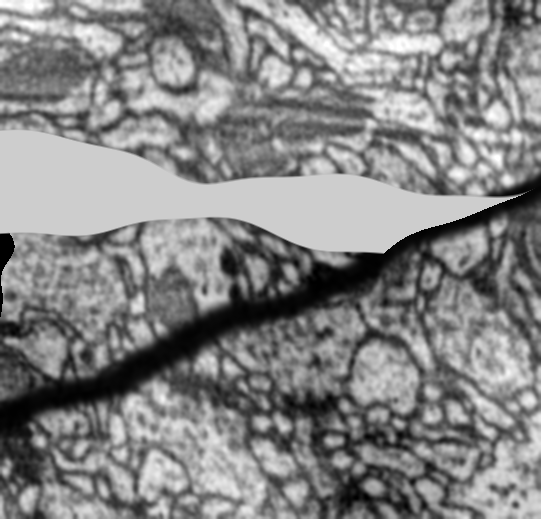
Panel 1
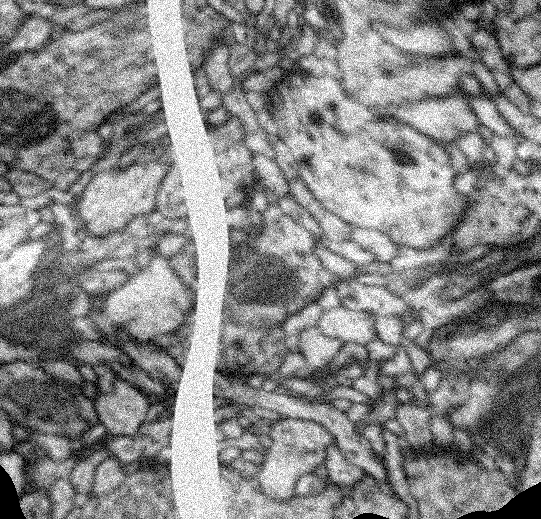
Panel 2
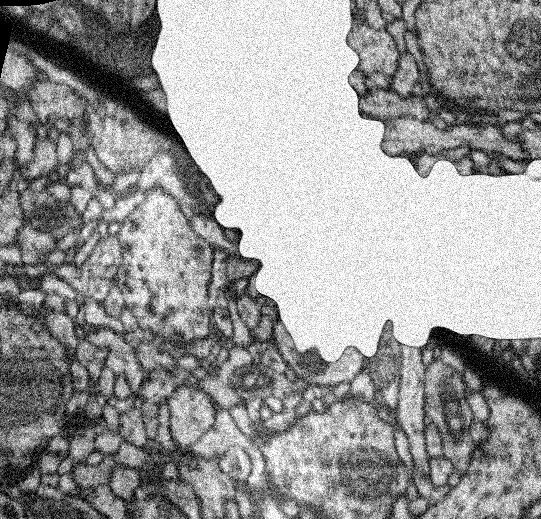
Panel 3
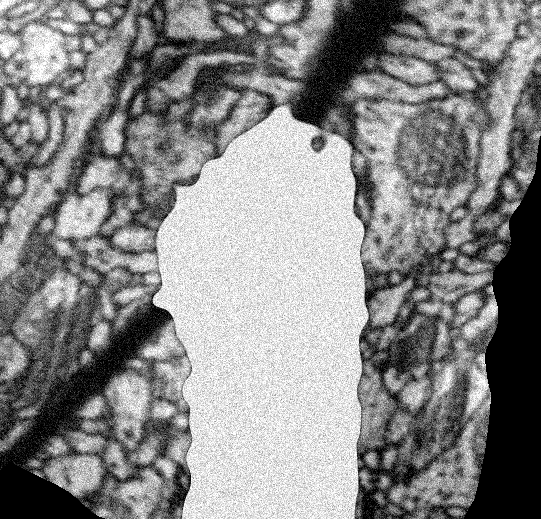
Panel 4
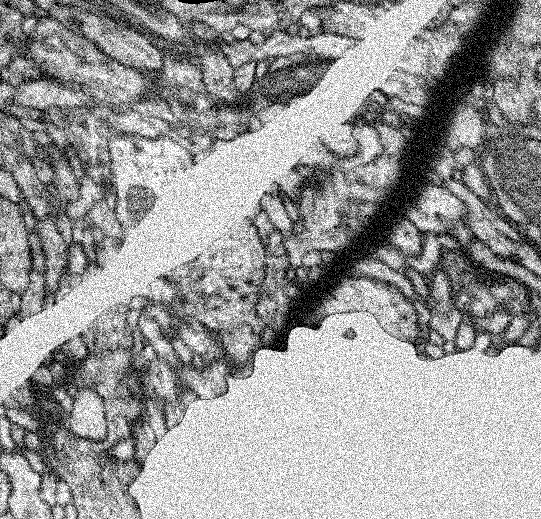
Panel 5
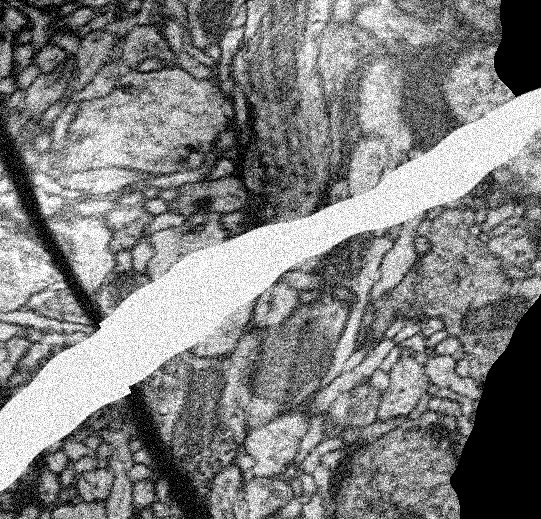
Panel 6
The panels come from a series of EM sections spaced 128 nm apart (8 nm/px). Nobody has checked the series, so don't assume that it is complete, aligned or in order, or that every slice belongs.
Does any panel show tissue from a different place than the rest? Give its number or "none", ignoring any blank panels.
none

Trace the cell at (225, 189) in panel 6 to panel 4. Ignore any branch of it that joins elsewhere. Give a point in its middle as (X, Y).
(131, 237)

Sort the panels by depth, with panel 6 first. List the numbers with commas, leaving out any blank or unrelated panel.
6, 3, 4, 2, 5, 1

